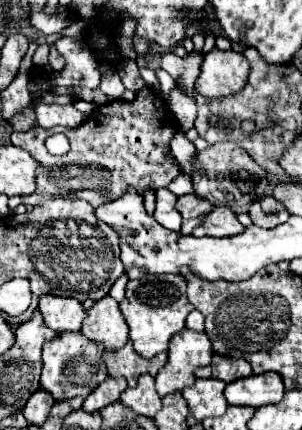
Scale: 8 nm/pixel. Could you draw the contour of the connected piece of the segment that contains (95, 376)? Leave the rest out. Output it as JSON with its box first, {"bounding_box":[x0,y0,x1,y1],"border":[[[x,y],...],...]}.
{"bounding_box":[42,332,108,400],"border":[[[60,332],[52,340],[44,342],[42,348],[42,388],[48,390],[56,400],[68,400],[74,396],[86,398],[108,378],[106,364],[102,360],[104,346],[88,340],[80,332]]]}

